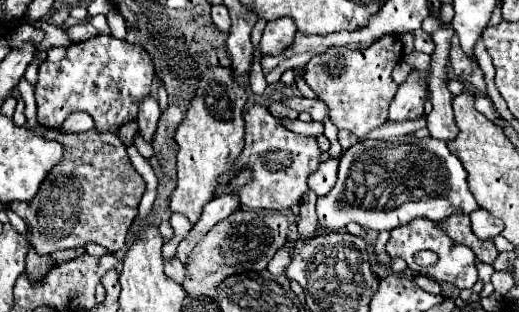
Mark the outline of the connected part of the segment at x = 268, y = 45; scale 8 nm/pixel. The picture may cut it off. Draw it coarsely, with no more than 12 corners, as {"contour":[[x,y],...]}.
{"contour":[[291,18],[271,20],[261,38],[261,52],[279,56],[295,40]]}

